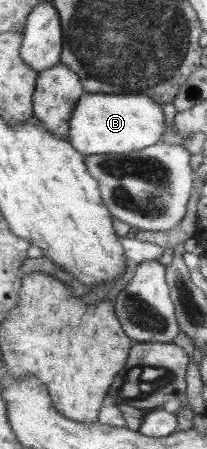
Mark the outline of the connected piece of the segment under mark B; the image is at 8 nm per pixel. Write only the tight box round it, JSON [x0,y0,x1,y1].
[70,94,165,157]

